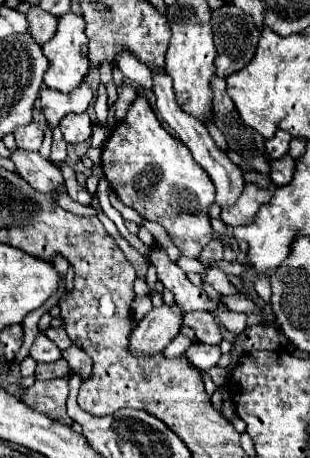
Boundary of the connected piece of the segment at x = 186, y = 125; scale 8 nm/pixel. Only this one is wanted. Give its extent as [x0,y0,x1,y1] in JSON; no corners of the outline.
[153,71,245,207]

